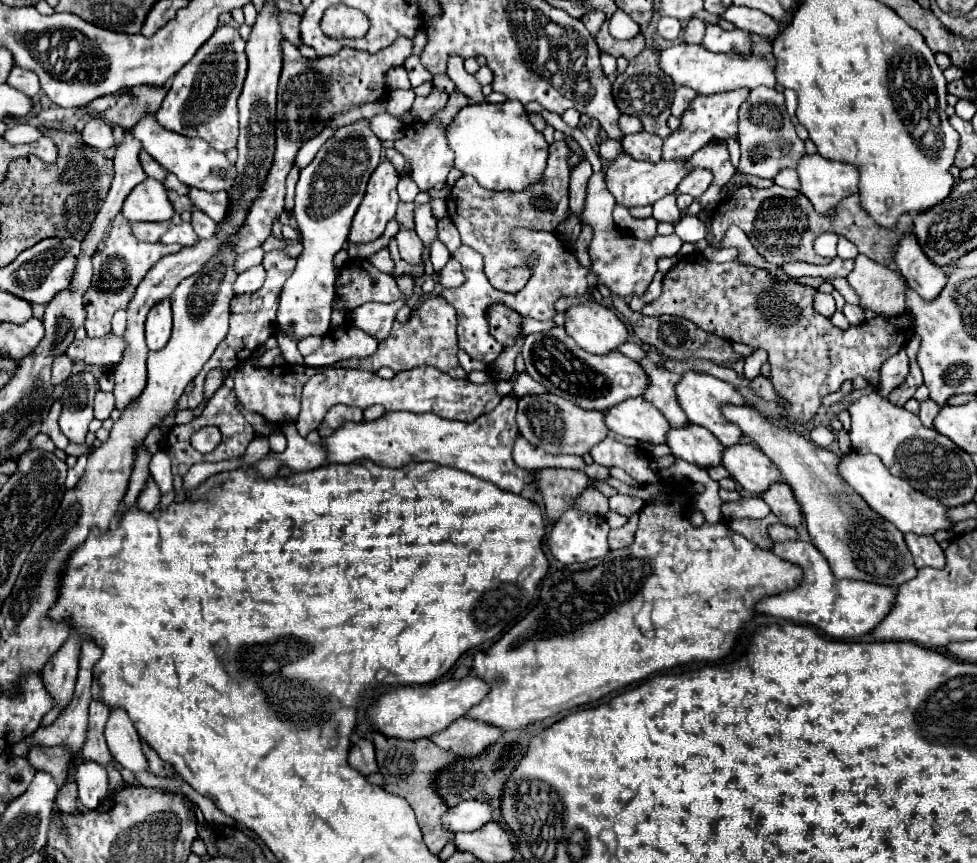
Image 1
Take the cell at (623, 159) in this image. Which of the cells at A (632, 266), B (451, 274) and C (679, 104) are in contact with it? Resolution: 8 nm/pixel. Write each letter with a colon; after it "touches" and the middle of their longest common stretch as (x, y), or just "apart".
A: touches (608, 188)
B: apart
C: apart

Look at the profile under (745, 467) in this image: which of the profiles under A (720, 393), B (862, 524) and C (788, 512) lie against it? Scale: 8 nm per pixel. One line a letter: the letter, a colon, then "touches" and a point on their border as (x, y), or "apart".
A: touches (735, 444)
B: touches (767, 457)
C: touches (771, 486)

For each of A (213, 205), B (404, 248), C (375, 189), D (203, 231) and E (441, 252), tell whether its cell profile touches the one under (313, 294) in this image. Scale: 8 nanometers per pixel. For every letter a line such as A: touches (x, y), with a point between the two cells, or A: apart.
A: apart
B: apart
C: touches (363, 198)
D: apart
E: apart

